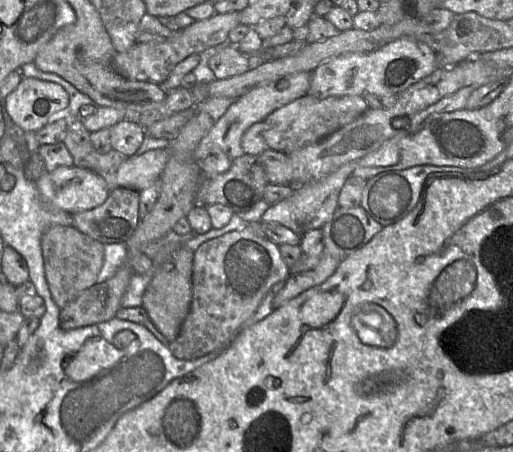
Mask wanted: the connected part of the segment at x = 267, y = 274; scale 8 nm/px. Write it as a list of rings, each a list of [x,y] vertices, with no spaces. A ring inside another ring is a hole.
[[[250,225],[242,231],[233,231],[204,242],[195,252],[192,273],[192,302],[177,338],[170,343],[169,350],[180,360],[194,360],[223,351],[237,334],[251,324],[251,319],[263,299],[277,284],[283,284],[290,275],[277,244],[256,235]]]

